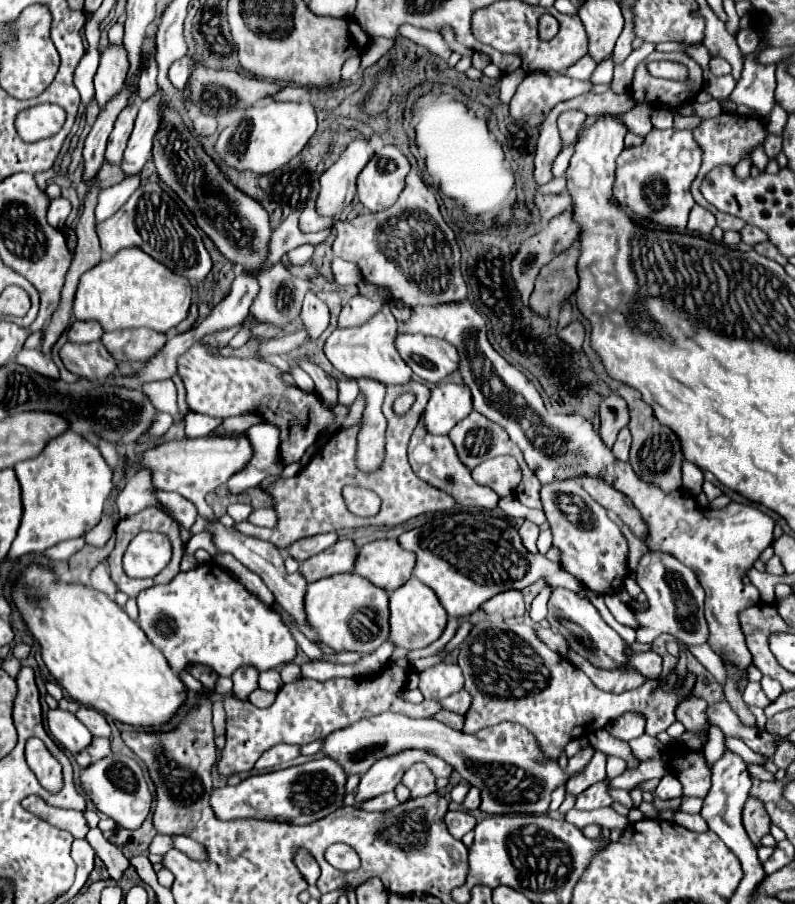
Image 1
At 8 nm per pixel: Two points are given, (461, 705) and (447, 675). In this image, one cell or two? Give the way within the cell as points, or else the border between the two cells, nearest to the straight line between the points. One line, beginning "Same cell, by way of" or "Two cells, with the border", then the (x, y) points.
Two cells, with the border (439, 702), (441, 699), (445, 699), (445, 697), (450, 697), (451, 695), (454, 695), (455, 693), (461, 691), (461, 689), (465, 688)

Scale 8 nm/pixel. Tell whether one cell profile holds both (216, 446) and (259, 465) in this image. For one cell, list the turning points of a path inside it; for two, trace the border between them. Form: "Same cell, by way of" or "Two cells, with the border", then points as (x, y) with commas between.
Two cells, with the border (225, 486), (227, 479), (229, 479), (229, 477), (231, 477), (231, 475), (234, 475), (237, 471), (240, 471), (251, 460), (251, 444), (243, 434)

